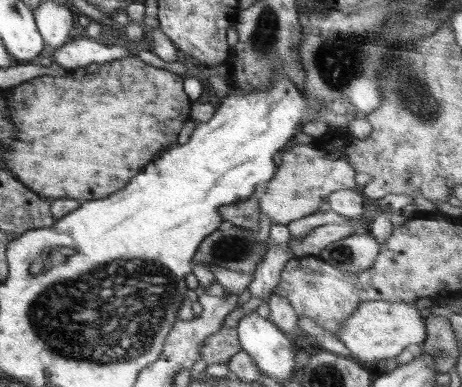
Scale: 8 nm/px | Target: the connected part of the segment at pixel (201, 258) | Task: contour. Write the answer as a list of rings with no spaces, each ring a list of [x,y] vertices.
[[[240,227],[217,229],[209,234],[196,250],[194,260],[208,268],[210,265],[221,266],[236,272],[252,273],[264,258],[269,244],[256,241],[257,232],[240,229]]]

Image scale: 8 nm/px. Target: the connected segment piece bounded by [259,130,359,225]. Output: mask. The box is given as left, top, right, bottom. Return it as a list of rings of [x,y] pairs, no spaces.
[[[328,132],[314,140],[312,145],[295,144],[287,148],[281,158],[281,164],[278,166],[276,175],[268,181],[266,186],[266,194],[259,199],[259,207],[262,214],[269,216],[273,224],[288,224],[288,222],[296,221],[299,218],[304,218],[304,215],[314,214],[319,211],[322,202],[328,201],[329,194],[342,189],[357,189],[359,188],[354,181],[355,170],[350,164],[346,147],[353,139],[352,133],[348,133],[347,137],[341,136],[340,133]]]

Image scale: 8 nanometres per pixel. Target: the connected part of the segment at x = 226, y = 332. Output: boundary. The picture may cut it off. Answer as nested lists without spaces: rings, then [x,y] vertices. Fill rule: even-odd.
[[[224,327],[204,341],[200,349],[200,356],[206,362],[206,366],[210,366],[211,364],[219,364],[219,362],[227,363],[240,351],[237,330]]]

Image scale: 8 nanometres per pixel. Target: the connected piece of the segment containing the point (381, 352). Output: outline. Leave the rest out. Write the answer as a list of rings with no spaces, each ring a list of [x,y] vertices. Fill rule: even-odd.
[[[385,300],[366,302],[359,305],[357,310],[343,322],[343,327],[334,333],[334,336],[350,350],[350,358],[363,366],[375,365],[384,358],[395,359],[410,344],[420,344],[426,340],[425,319],[422,319],[419,311],[421,305],[421,302],[386,302]]]

